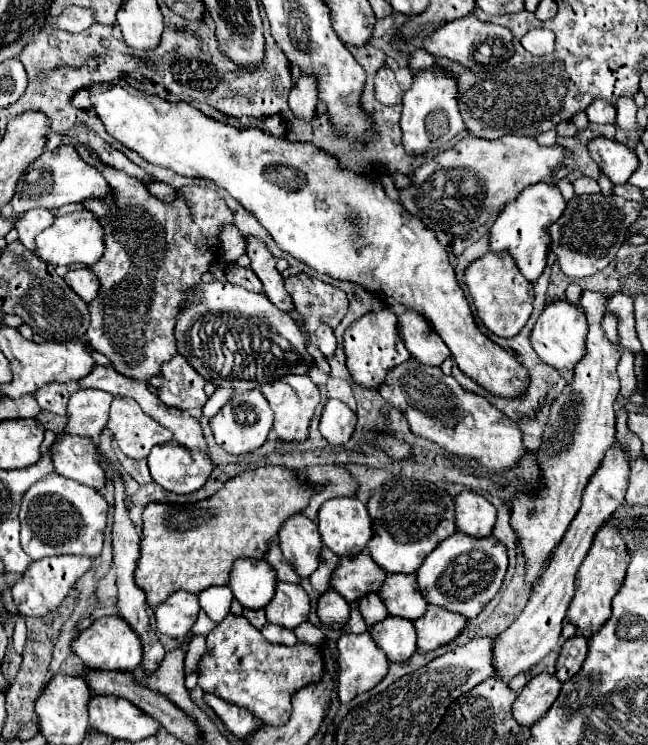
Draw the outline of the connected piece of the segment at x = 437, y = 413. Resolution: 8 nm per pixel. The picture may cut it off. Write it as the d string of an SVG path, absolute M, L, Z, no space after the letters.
M416 358L388 370L386 382L378 388L378 392L404 414L416 436L428 438L452 454L476 458L492 470L514 468L516 460L526 450L516 422L508 420L500 410L490 406L486 398L464 390L452 376L444 376L440 368L420 364Z

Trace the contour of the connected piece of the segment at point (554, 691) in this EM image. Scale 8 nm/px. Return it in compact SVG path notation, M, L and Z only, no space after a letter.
M538 674L530 678L530 682L520 690L512 714L520 726L532 728L554 704L562 688L562 682L550 674Z

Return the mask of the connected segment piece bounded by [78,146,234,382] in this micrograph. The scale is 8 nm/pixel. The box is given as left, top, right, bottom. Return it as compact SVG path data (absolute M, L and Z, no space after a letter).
M80 146L78 152L86 162L102 172L112 188L112 194L106 200L84 200L84 208L96 214L106 232L104 256L90 266L90 270L100 280L100 294L88 306L92 322L88 326L86 338L94 350L106 354L112 360L112 366L120 374L146 382L160 372L162 362L170 360L176 354L176 338L172 334L176 326L176 314L180 314L180 306L186 306L188 290L192 290L192 286L198 286L200 276L208 272L220 258L220 232L224 230L224 226L234 224L234 214L214 188L190 184L178 188L172 202L162 202L154 198L140 180L92 160L84 146Z

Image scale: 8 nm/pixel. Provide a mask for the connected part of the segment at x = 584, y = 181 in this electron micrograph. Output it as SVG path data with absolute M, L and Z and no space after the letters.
M582 176L582 178L574 180L574 190L576 190L576 194L592 194L592 192L600 192L600 186L592 178Z

